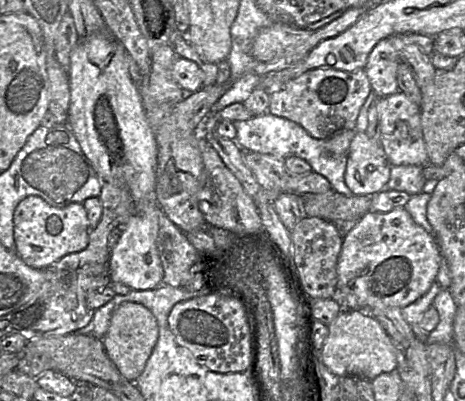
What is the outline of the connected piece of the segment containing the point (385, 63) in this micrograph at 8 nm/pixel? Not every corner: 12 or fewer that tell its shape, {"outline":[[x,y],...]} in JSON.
{"outline":[[393,35],[370,52],[364,70],[378,98],[399,91],[403,46],[431,56],[434,37]]}

